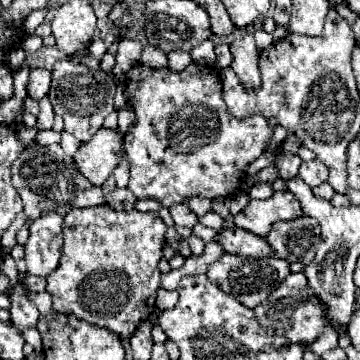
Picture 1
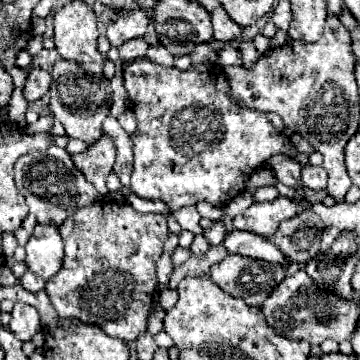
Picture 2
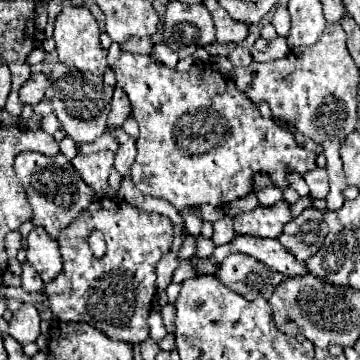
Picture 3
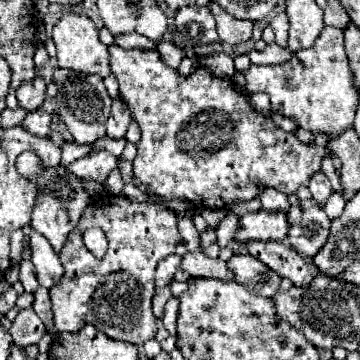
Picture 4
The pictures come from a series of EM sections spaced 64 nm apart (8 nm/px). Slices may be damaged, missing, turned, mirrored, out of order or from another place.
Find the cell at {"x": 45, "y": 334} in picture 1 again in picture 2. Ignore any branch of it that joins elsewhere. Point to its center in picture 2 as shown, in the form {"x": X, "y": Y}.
{"x": 85, "y": 358}

